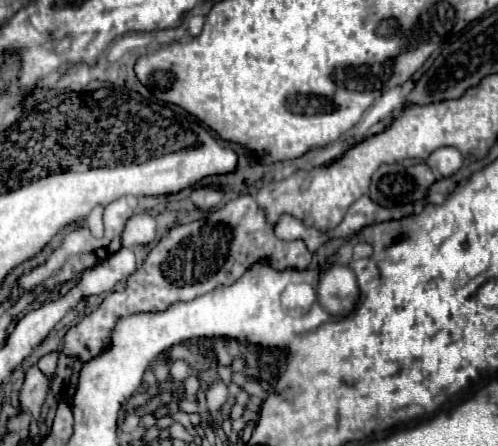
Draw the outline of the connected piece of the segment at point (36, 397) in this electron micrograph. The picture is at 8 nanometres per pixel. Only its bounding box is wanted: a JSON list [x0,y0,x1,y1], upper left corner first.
[20,367,50,417]

